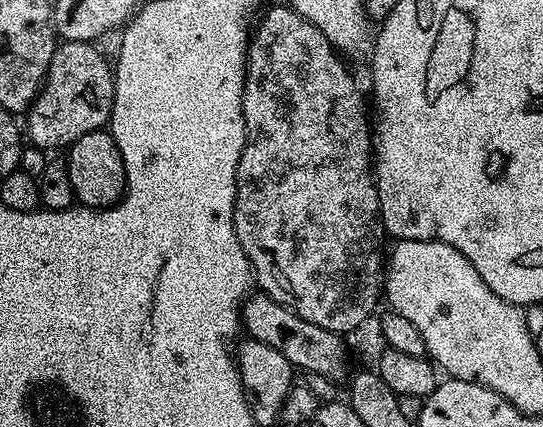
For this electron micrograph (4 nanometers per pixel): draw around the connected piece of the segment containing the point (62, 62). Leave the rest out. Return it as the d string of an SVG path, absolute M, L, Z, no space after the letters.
M68 40L60 43L53 54L43 89L26 113L25 132L34 147L70 149L81 134L98 132L110 121L115 97L115 74L112 65L91 42Z

